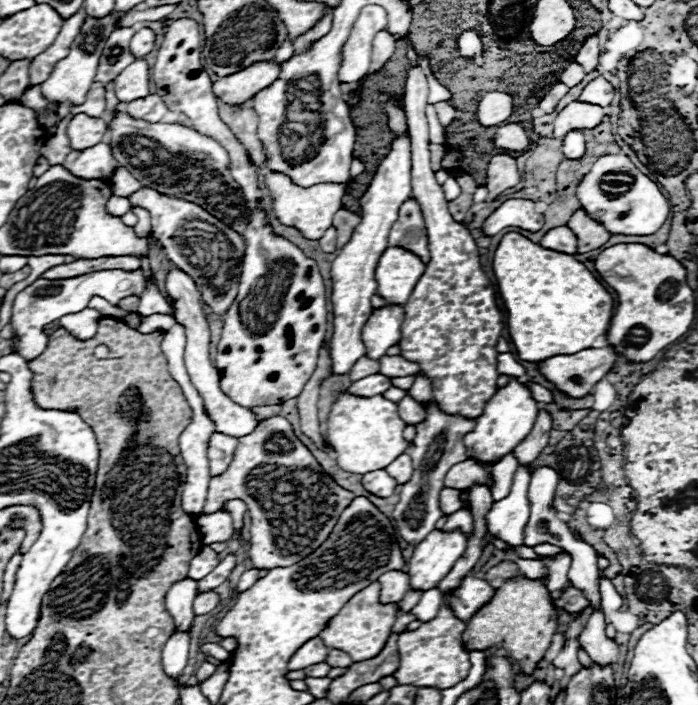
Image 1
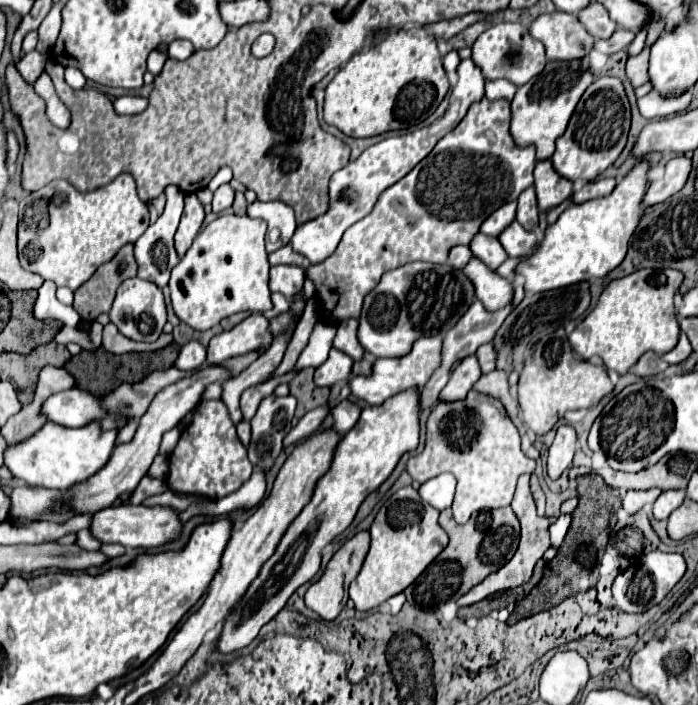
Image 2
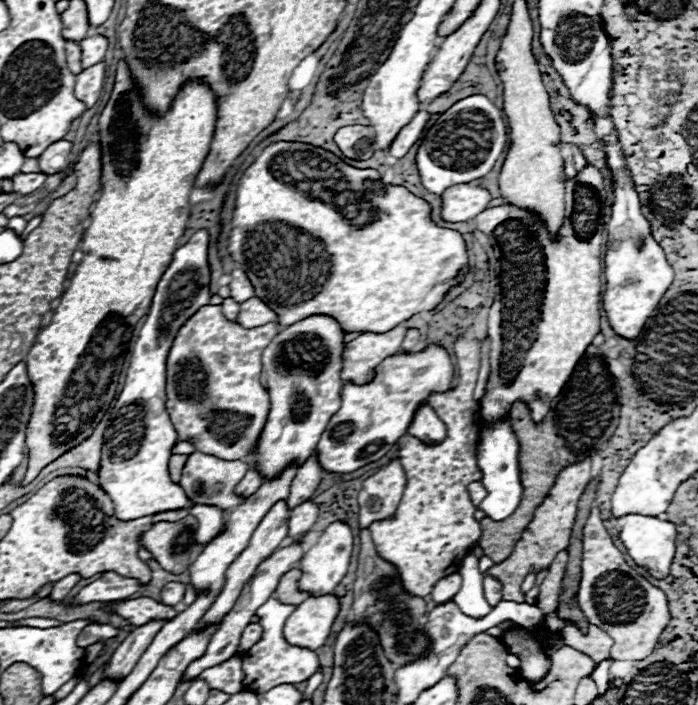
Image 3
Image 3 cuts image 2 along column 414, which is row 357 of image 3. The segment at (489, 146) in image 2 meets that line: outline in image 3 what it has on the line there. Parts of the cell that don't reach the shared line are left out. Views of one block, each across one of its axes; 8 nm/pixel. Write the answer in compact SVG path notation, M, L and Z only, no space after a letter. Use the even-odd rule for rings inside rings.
M206 304L192 314L178 330L166 358L166 410L174 422L180 440L194 444L196 450L218 454L218 458L244 458L256 444L268 418L268 392L260 384L262 352L282 328L276 322L266 326L242 328L230 322L220 306Z

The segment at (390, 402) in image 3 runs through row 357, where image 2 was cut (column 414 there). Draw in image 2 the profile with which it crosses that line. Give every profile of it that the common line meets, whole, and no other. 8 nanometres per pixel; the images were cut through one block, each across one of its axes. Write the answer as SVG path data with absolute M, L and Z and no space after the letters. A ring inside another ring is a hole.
M406 390L406 394L396 394L380 406L366 406L362 410L358 424L336 446L330 470L318 480L310 502L288 526L276 552L266 560L256 580L224 622L216 644L220 654L246 648L258 636L260 628L286 606L288 598L320 572L322 550L352 524L364 498L392 474L400 456L416 450L420 436L418 416L420 402L414 390Z

